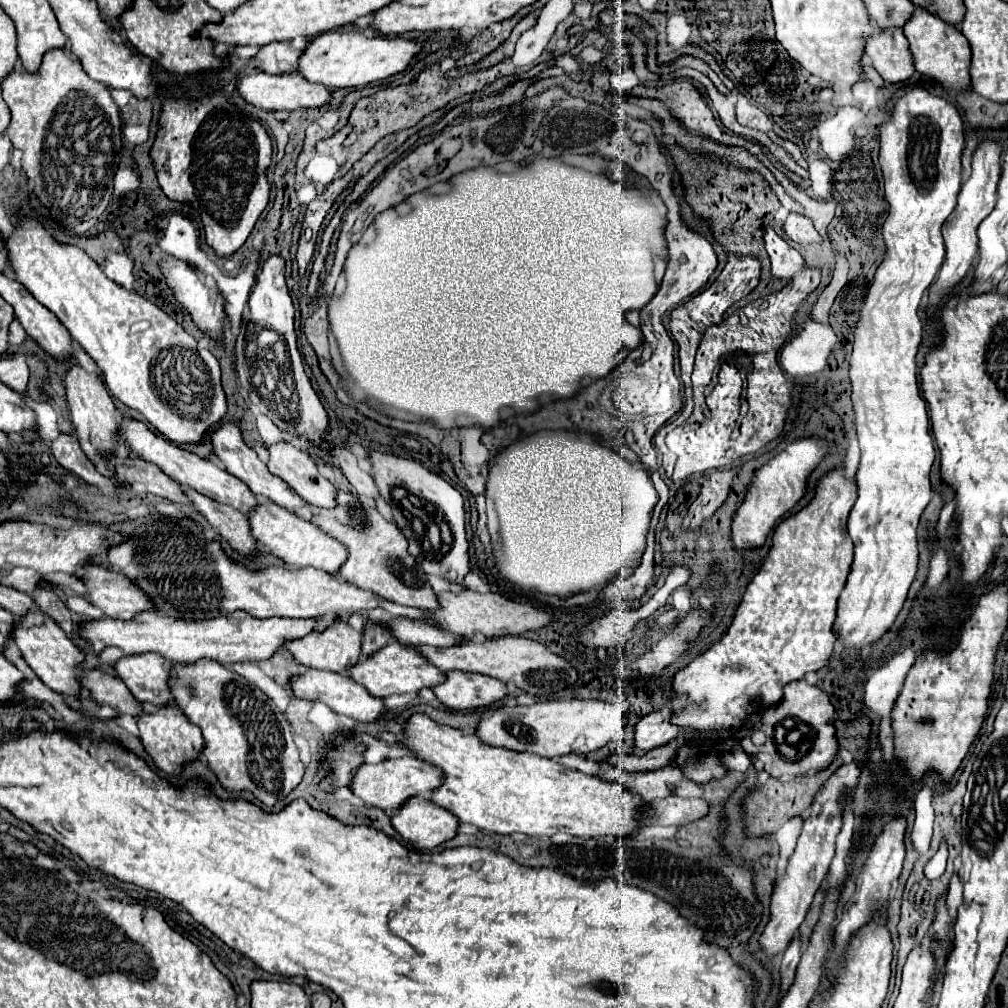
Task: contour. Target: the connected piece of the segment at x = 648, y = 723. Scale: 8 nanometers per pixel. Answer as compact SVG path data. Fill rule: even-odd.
M669 709L649 713L635 725L635 749L651 751L655 747L663 747L677 737L677 731L679 727L671 725Z

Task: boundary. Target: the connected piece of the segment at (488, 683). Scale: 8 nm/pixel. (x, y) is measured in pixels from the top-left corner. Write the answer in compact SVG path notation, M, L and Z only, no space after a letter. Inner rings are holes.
M465 671L447 673L447 679L441 685L433 687L433 691L437 699L453 711L483 709L505 699L507 695L507 687L503 681Z

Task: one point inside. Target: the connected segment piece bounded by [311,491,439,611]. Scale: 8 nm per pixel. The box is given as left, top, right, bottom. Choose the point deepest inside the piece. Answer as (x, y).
(378, 561)

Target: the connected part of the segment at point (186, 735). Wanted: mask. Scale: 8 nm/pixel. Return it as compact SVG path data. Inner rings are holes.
M169 705L169 707L159 707L157 713L145 713L139 717L139 733L141 733L141 743L157 769L161 769L167 775L179 777L183 767L195 759L199 759L199 753L205 745L201 731L197 725L191 725L187 717L181 713L181 709Z

